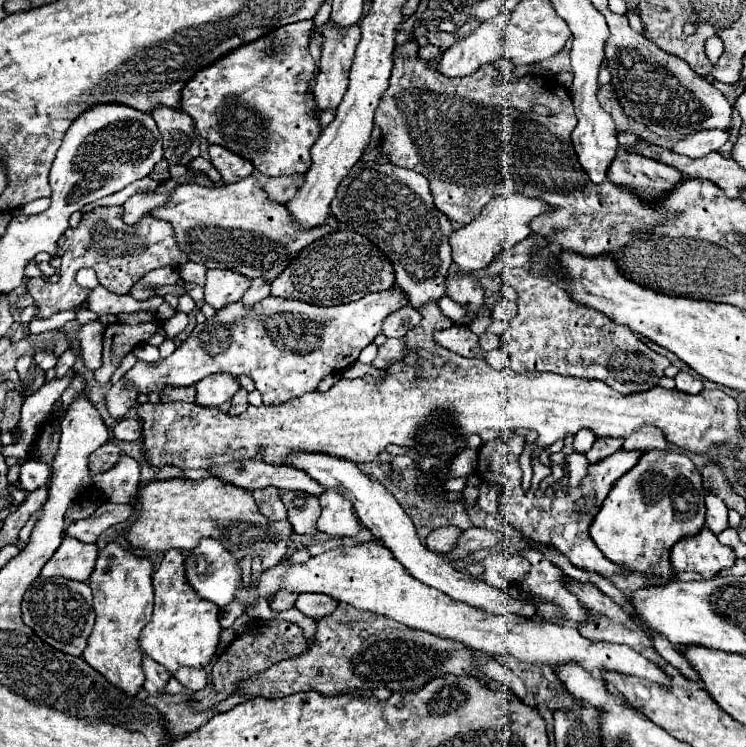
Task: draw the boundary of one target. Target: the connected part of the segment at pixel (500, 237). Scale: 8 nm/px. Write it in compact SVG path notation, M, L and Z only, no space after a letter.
M519 193L507 195L507 197L497 197L495 201L489 201L481 215L475 217L471 223L467 223L465 227L457 229L449 243L451 243L451 251L453 251L453 263L463 271L463 273L473 273L477 269L485 269L493 257L497 253L501 253L501 249L513 247L519 241L523 241L529 233L531 233L531 221L537 215L549 213L551 205L547 205L543 199L531 199L531 197L523 197Z

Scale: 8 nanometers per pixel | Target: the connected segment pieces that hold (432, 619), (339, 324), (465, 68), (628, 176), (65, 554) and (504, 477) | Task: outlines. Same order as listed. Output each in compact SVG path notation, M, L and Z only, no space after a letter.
M381 543L339 547L339 549L321 553L317 557L311 557L303 565L289 565L289 561L283 561L263 571L261 581L255 587L249 587L249 589L241 587L237 593L237 601L243 601L245 605L253 605L257 597L265 597L281 589L287 589L293 593L325 593L357 609L395 619L411 629L419 629L437 637L461 641L467 647L479 649L487 655L509 653L519 661L541 663L549 667L557 667L565 663L579 663L589 673L599 673L607 669L607 671L617 671L617 673L649 679L665 687L671 685L671 677L667 677L661 667L647 661L645 657L641 657L637 651L633 651L627 645L591 643L575 627L545 623L539 617L533 617L533 621L521 619L521 617L495 617L495 615L487 617L487 613L483 613L481 609L473 609L465 603L459 603L447 597L443 591L427 587L419 579L411 577L407 569L399 561L395 561L393 553Z
M397 285L387 291L367 293L355 303L335 307L319 307L281 297L267 297L253 307L237 301L197 325L189 339L167 359L159 363L137 361L123 381L133 381L139 391L161 391L165 385L195 385L213 373L229 373L233 377L249 375L263 395L265 405L283 405L303 393L317 391L321 379L353 363L353 353L357 361L359 353L381 333L385 317L405 305L409 301Z
M499 13L491 21L479 25L479 29L465 39L453 43L441 63L439 73L445 77L465 77L475 73L485 63L495 63L503 57L503 33L509 23L509 13Z
M619 151L609 167L607 179L619 187L633 189L637 197L653 203L661 201L669 193L669 189L679 185L679 181L683 181L685 177L677 169L659 161L647 159L637 153Z
M65 537L55 555L45 563L41 575L87 581L95 567L97 555L99 555L97 545L87 545L73 537Z
M512 434L504 437L504 445L503 443L495 445L495 441L489 441L479 449L477 473L481 479L499 485L499 493L501 493L501 507L499 509L501 509L503 517L507 519L507 523L513 525L517 531L521 531L525 537L531 537L537 543L559 549L579 569L595 571L595 573L601 573L605 577L611 577L617 573L629 575L619 565L615 565L607 557L603 557L603 553L595 547L593 539L589 537L589 525L593 523L593 515L599 513L601 503L605 501L605 497L611 491L611 487L615 485L615 481L637 465L643 451L619 449L611 457L605 457L603 461L589 463L587 475L581 479L581 483L575 489L569 489L565 497L543 496L539 499L537 497L529 499L529 497L525 497L525 491L521 487L523 473L519 467L519 456L524 450L525 443L524 437Z

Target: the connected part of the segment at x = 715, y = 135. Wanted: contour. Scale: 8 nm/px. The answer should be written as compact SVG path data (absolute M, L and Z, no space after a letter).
M723 129L699 131L699 133L693 133L693 135L685 137L683 141L679 141L673 147L673 151L695 159L695 157L705 157L711 151L719 151L727 141L729 141L729 131L723 131Z

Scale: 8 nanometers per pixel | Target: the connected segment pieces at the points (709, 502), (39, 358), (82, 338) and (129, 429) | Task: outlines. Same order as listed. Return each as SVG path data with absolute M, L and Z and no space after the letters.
M705 489L705 505L707 505L707 527L717 535L723 529L727 529L727 507L719 497L715 497L711 491Z
M51 349L39 351L39 353L35 353L35 363L37 363L43 371L49 371L51 367L55 367L55 363L57 363L57 355L55 355Z
M87 323L79 329L79 349L81 349L81 357L89 369L99 369L99 365L101 365L103 329L105 327L101 323Z
M123 419L113 427L113 437L117 441L139 441L141 437L141 421Z

